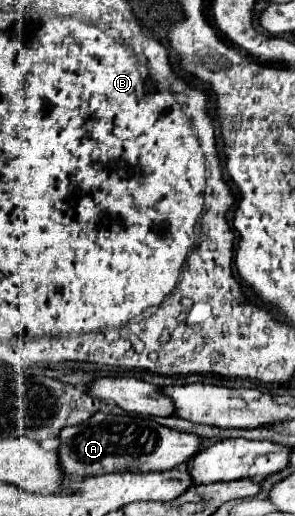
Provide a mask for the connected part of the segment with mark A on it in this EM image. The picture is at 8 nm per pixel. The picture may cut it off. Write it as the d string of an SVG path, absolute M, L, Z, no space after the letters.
M100 411L76 427L64 427L58 439L62 441L60 445L62 469L66 471L66 475L80 475L80 477L96 477L122 471L140 473L140 471L174 469L190 461L190 457L194 457L204 445L204 439L200 439L194 433L162 427L154 419L150 419L148 425L148 417L106 415Z

